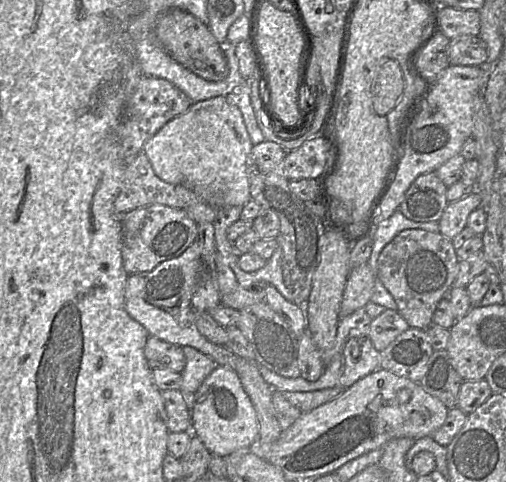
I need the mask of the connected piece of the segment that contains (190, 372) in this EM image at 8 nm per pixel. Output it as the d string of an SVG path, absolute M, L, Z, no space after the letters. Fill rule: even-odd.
M182 346L181 348L186 359L186 364L180 372L182 383L179 390L191 409L191 397L218 364L208 355L193 347Z

